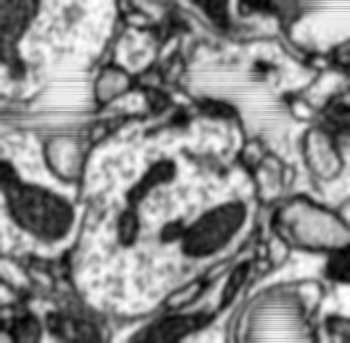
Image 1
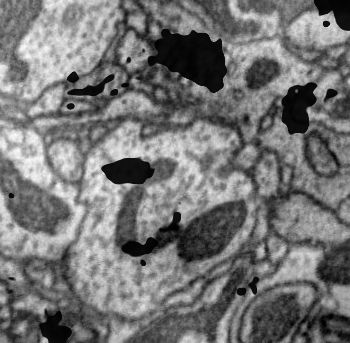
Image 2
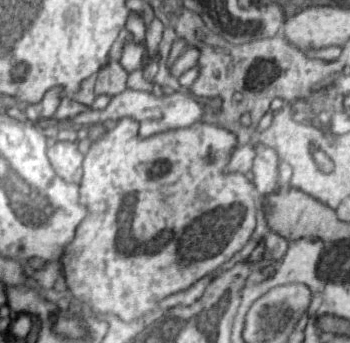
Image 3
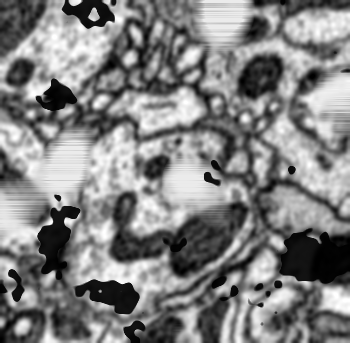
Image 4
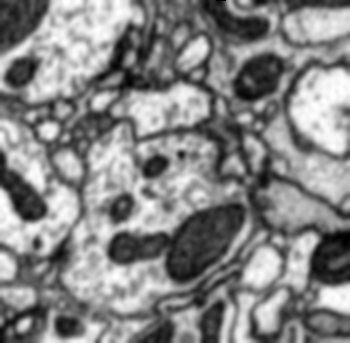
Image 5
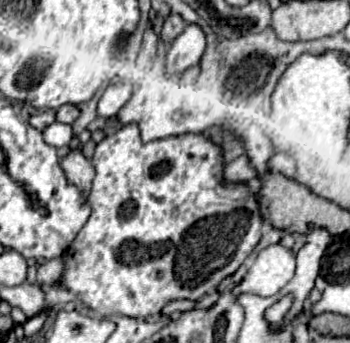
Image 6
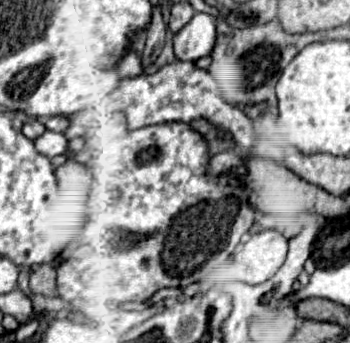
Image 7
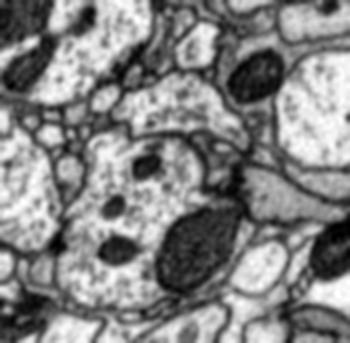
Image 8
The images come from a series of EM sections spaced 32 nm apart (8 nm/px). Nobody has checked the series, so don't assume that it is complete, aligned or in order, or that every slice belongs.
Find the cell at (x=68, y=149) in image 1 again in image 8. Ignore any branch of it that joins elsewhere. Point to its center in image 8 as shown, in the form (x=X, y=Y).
(x=70, y=168)

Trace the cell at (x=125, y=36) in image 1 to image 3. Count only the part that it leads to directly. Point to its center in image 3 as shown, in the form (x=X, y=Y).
(x=134, y=56)

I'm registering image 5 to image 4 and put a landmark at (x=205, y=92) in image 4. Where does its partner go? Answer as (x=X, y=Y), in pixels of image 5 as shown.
(x=205, y=92)

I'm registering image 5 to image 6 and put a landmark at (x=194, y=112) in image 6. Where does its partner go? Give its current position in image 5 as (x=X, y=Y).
(x=184, y=112)

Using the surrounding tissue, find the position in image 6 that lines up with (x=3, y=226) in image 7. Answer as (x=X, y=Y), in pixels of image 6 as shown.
(x=11, y=218)

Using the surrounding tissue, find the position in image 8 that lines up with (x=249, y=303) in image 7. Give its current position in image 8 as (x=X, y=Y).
(x=250, y=314)

